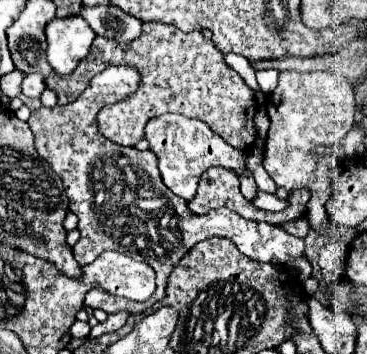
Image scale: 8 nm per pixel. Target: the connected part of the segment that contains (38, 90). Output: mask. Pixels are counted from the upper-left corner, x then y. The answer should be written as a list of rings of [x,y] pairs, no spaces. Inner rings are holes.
[[[29,74],[29,76],[25,76],[21,88],[23,88],[23,94],[25,94],[25,96],[29,96],[29,98],[39,98],[39,96],[43,94],[43,90],[45,90],[43,76],[41,76],[41,74]]]

